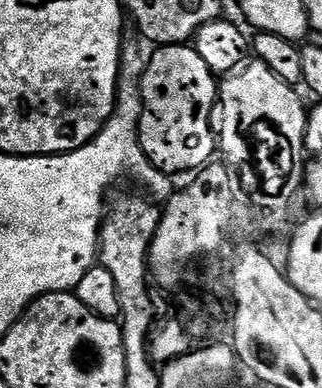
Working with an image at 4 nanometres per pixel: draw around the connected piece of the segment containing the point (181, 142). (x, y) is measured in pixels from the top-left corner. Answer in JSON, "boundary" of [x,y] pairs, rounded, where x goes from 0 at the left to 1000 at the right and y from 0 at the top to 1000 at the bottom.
{"boundary":[[[602,116],[497,119],[478,134],[460,147],[444,198],[432,369],[457,410],[500,443],[553,454],[578,438],[615,441],[674,397],[674,335],[655,327],[655,291],[671,291],[680,250],[674,193],[624,155]]]}

